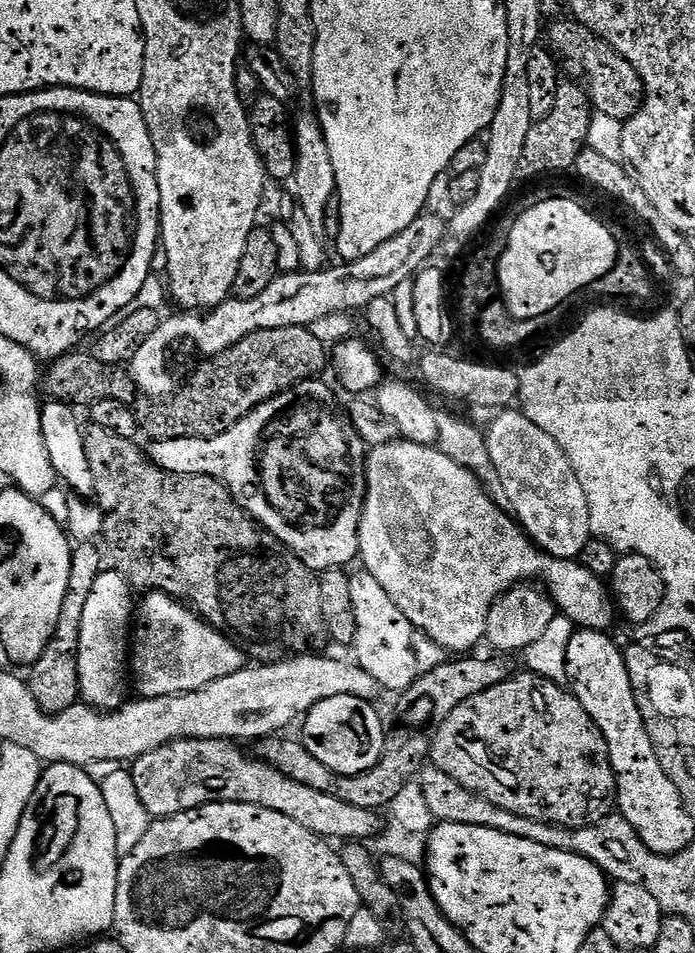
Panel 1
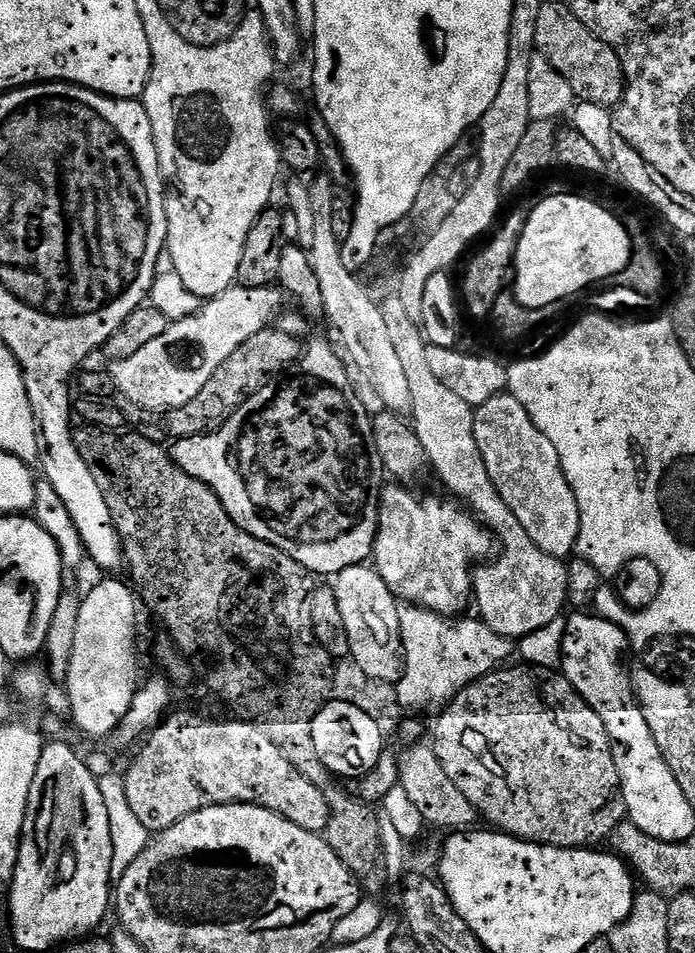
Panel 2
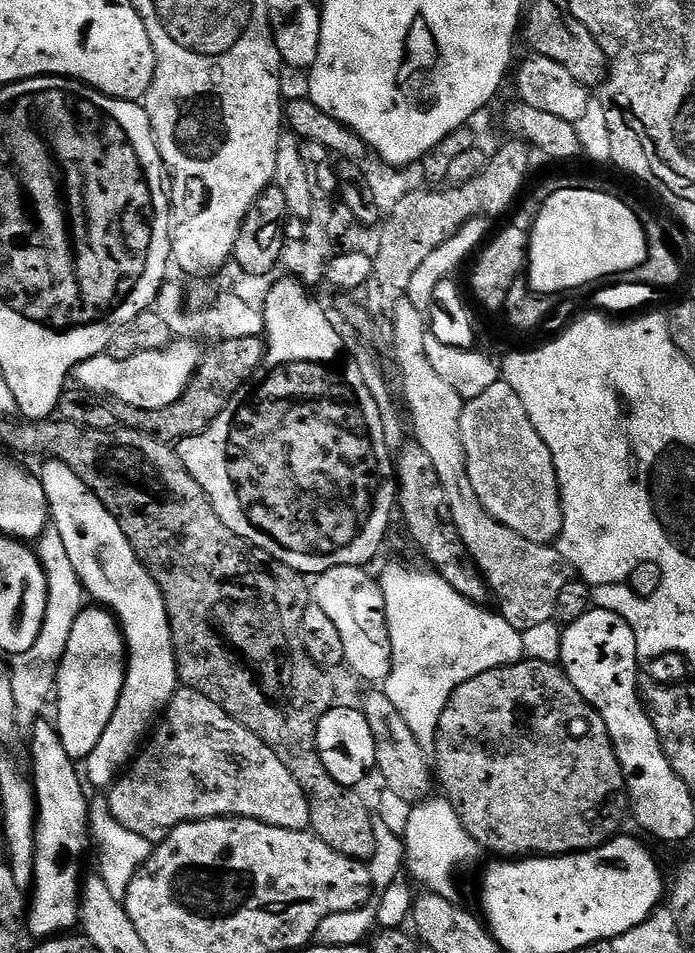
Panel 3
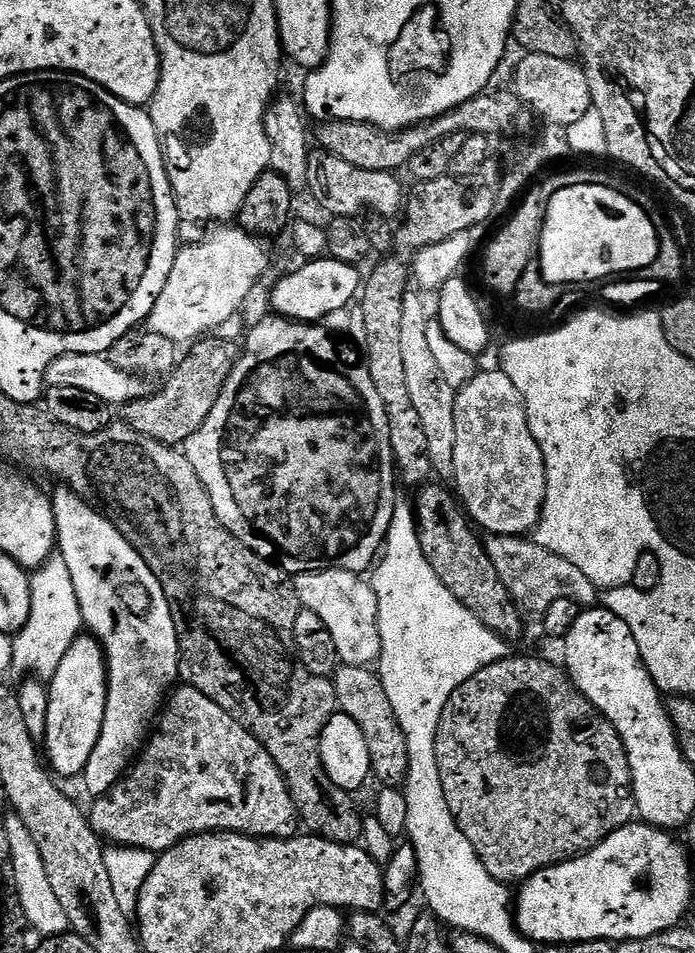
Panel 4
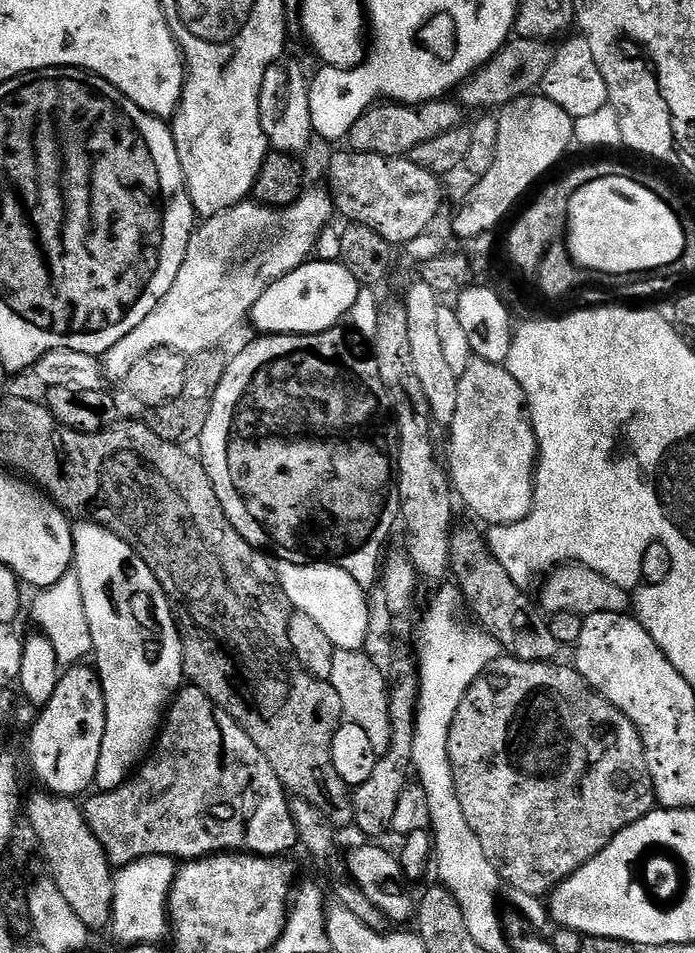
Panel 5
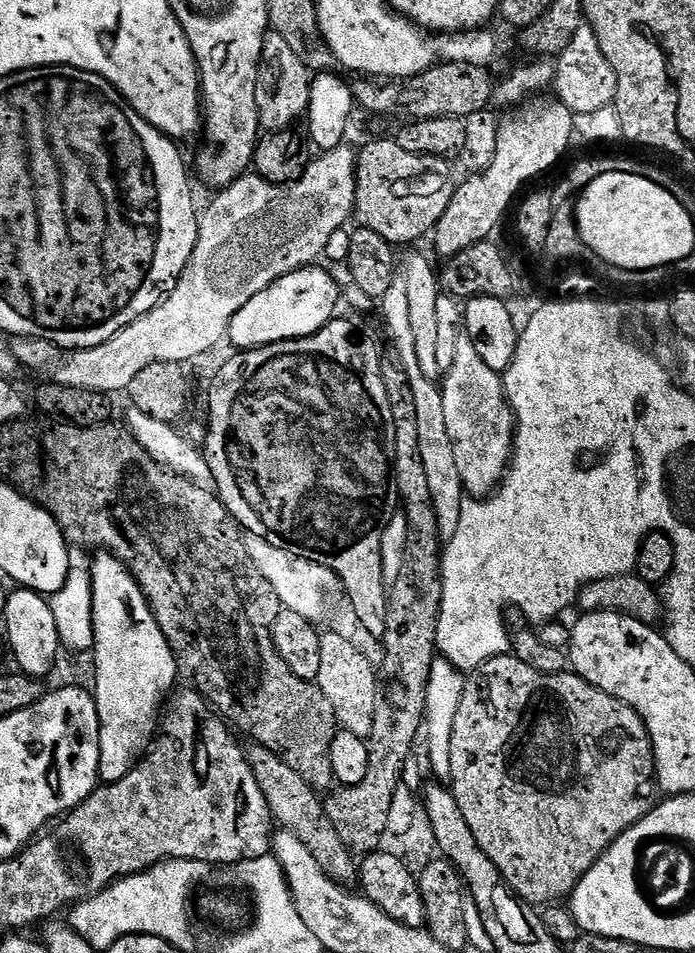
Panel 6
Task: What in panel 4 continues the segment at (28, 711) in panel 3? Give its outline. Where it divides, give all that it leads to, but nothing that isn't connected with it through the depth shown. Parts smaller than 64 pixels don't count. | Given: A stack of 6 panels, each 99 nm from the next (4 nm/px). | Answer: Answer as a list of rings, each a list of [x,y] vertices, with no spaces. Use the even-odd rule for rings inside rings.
[[[53,555],[31,577],[31,582],[32,614],[26,626],[15,633],[12,664],[18,671],[25,672],[25,677],[48,682],[58,666],[62,666],[62,658],[66,658],[66,652],[72,643],[82,634],[85,627],[84,615],[74,588],[74,578],[70,578],[70,566],[66,566],[63,556]]]

